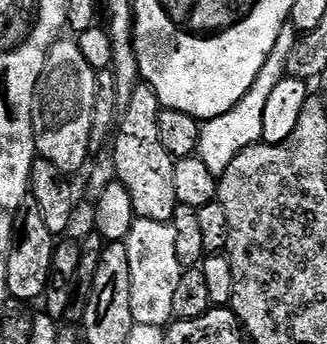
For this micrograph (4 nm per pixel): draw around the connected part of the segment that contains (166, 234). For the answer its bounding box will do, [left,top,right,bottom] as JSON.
[125,225,184,328]

